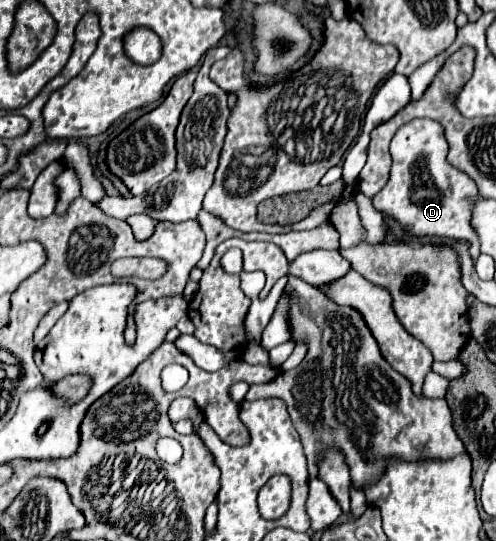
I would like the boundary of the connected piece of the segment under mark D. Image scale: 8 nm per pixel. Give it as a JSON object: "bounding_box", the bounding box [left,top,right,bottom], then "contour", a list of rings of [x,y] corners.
{"bounding_box":[373,119,479,241],"contour":[[[413,119],[397,129],[391,141],[391,177],[373,197],[377,211],[391,215],[411,235],[449,237],[455,241],[477,241],[469,225],[471,201],[479,197],[475,181],[447,161],[447,141],[443,127],[433,119]]]}

